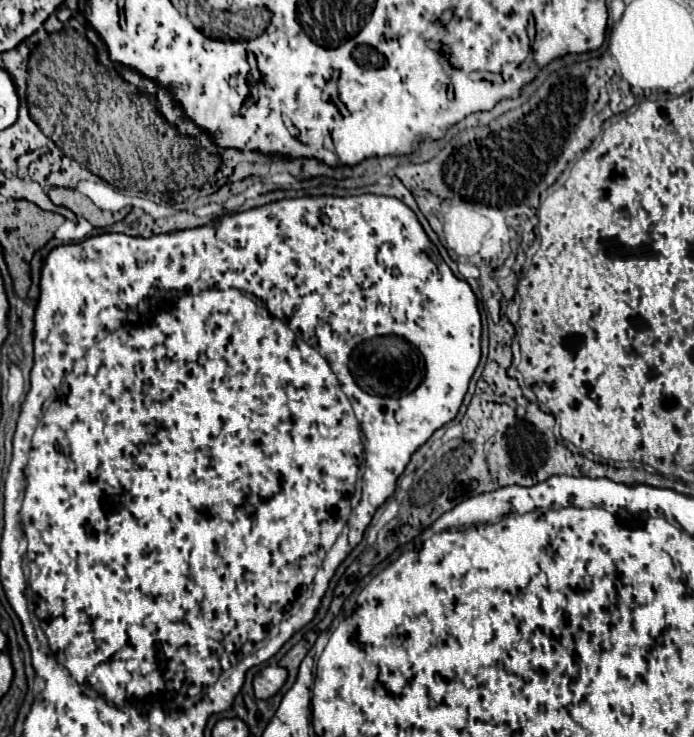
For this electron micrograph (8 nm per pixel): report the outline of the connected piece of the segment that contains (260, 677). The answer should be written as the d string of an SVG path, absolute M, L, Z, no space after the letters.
M268 666L254 678L256 698L272 698L288 678L288 670L282 666Z

